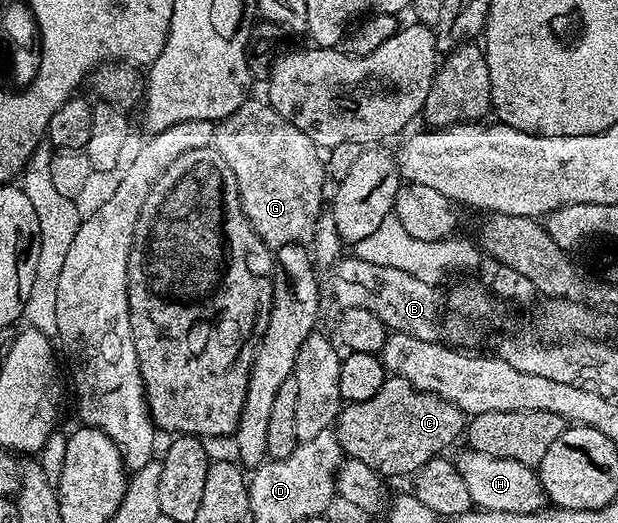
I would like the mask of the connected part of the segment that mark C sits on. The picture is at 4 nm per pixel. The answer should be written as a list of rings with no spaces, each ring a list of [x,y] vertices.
[[[390,376],[380,392],[372,396],[372,400],[343,405],[342,412],[338,415],[336,433],[345,455],[368,464],[368,468],[381,474],[383,479],[391,480],[390,478],[402,478],[405,474],[417,474],[421,466],[428,464],[428,460],[439,457],[457,438],[461,439],[467,425],[467,415],[456,408],[456,404],[444,400],[438,394],[418,390],[408,380]]]

